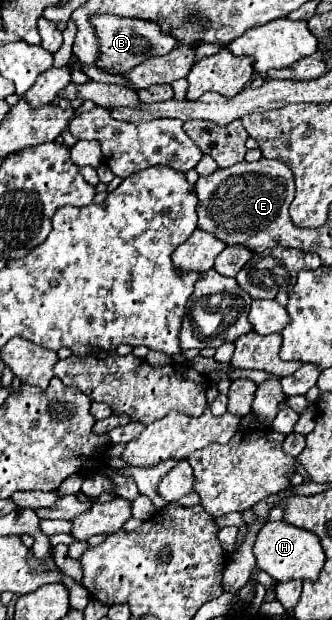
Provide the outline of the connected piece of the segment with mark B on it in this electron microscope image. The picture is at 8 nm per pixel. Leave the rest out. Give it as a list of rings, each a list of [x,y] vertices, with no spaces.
[[[92,16],[90,24],[96,32],[98,38],[98,58],[96,58],[96,66],[102,72],[108,74],[122,74],[128,72],[130,68],[138,66],[140,62],[144,62],[150,56],[164,56],[170,50],[174,50],[176,40],[172,36],[166,36],[160,32],[158,24],[148,22],[148,20],[138,20],[138,18],[122,18],[122,16]]]

